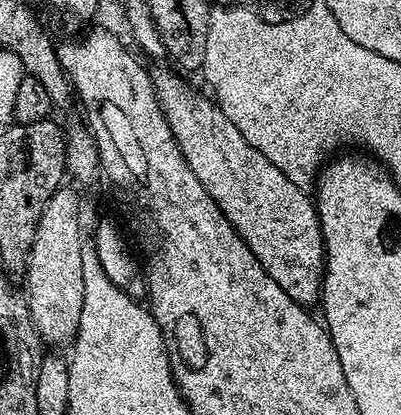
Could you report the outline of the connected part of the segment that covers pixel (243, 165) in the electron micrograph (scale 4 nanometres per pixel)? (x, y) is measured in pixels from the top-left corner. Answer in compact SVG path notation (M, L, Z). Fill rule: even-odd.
M173 72L156 73L153 86L157 90L159 106L167 118L167 126L171 126L171 134L175 134L179 150L183 150L183 158L187 158L187 166L191 166L195 178L203 182L203 190L215 198L219 210L223 210L227 222L231 222L231 226L243 238L263 270L267 270L267 274L271 274L271 278L275 278L275 282L279 282L281 289L295 302L306 306L316 305L321 299L321 287L325 281L325 239L314 197L306 189L295 186L295 182L291 182L291 178L287 178L287 174L275 166L275 162L259 154L259 150L255 150L255 146L251 146L251 142L239 134L231 118L223 114L216 99L210 98L204 91L196 92L183 77L176 76L181 74Z

